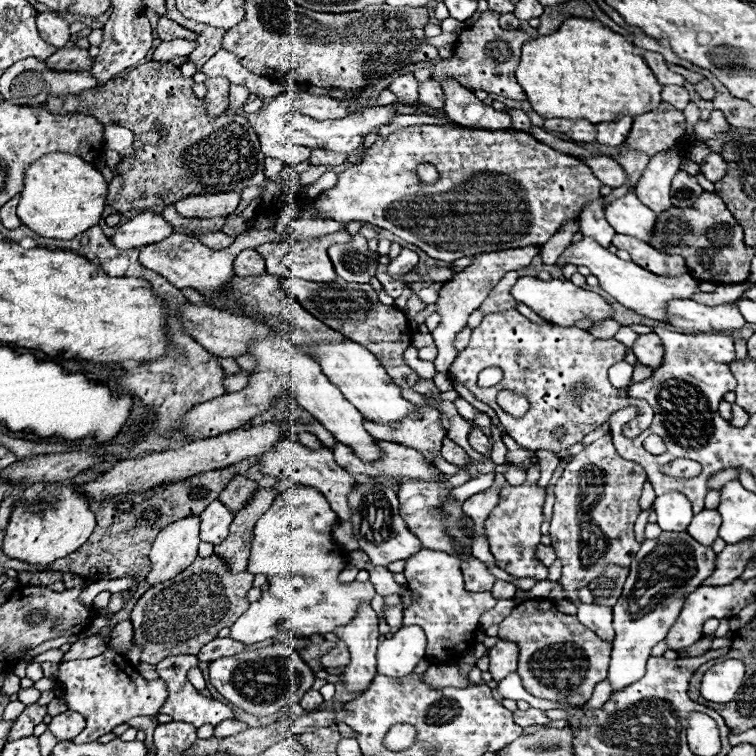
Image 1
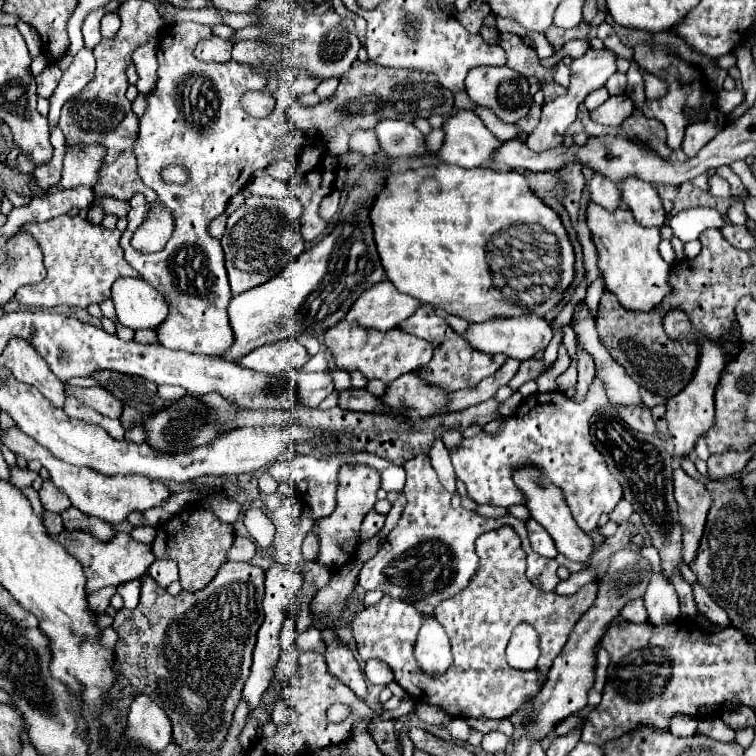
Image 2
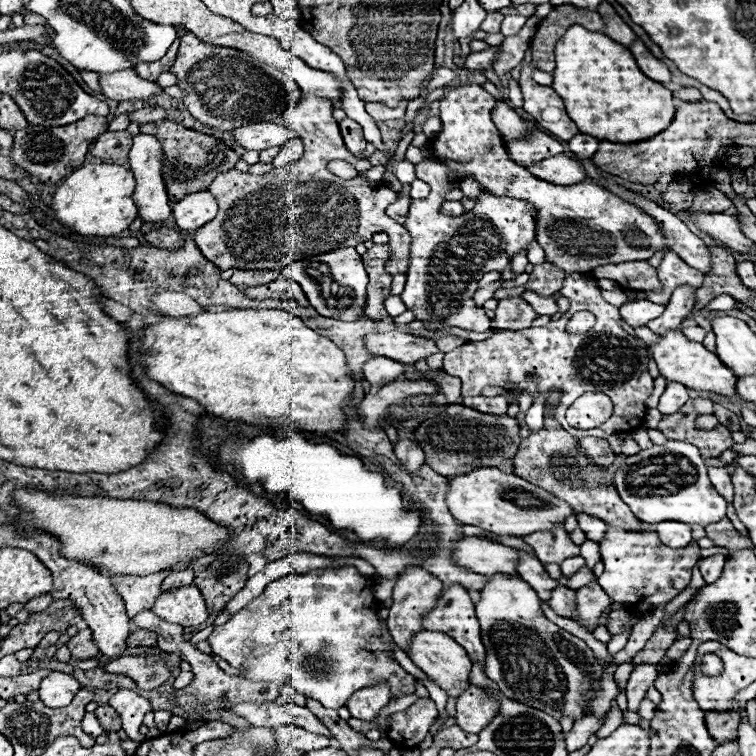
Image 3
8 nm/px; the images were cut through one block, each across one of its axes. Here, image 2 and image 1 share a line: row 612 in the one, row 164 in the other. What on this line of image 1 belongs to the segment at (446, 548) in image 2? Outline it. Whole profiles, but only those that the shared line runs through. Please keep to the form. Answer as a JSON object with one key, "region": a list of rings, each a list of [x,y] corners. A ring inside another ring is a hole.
{"region":[[[420,164],[418,166],[418,176],[424,182],[434,182],[434,180],[438,180],[438,170],[432,164]]]}

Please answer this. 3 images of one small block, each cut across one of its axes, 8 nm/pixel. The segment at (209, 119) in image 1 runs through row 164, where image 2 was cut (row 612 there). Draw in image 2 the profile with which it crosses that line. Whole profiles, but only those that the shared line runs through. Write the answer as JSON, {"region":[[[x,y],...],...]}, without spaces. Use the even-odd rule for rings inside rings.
{"region":[[[226,562],[212,584],[198,592],[182,590],[178,596],[162,590],[148,574],[142,580],[140,604],[134,610],[120,610],[114,616],[112,628],[118,634],[116,660],[118,660],[118,684],[112,690],[112,700],[124,696],[146,694],[170,716],[172,738],[186,752],[214,752],[222,744],[232,724],[232,714],[240,702],[242,688],[250,676],[252,652],[256,644],[256,632],[264,620],[262,598],[264,598],[264,576],[262,568],[246,562]]]}

